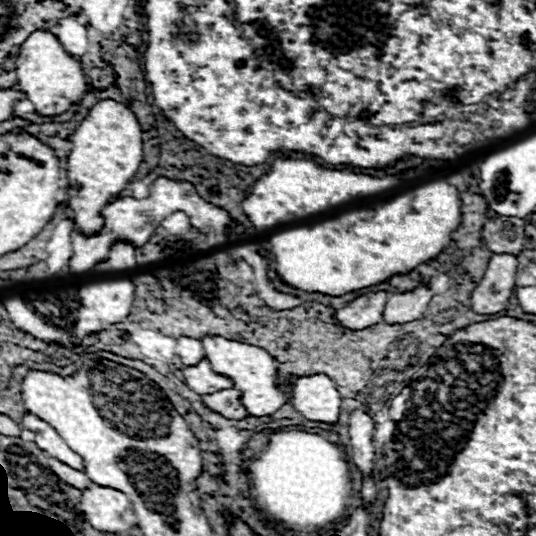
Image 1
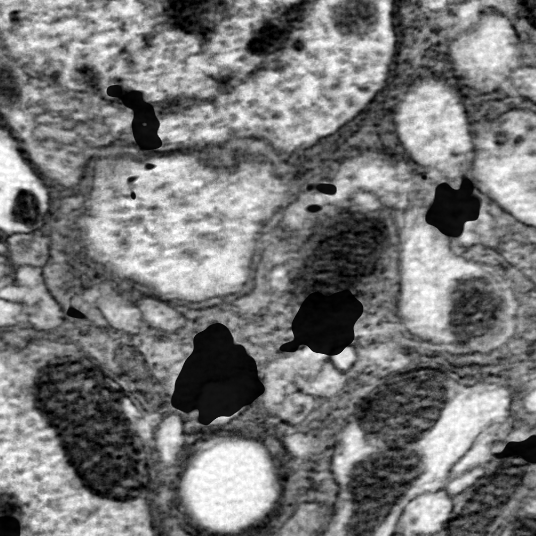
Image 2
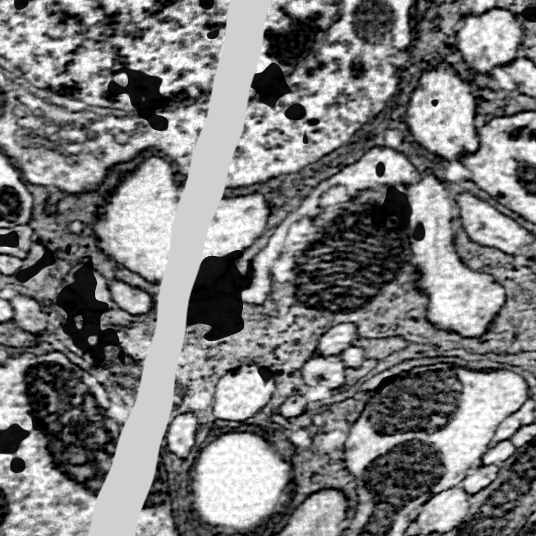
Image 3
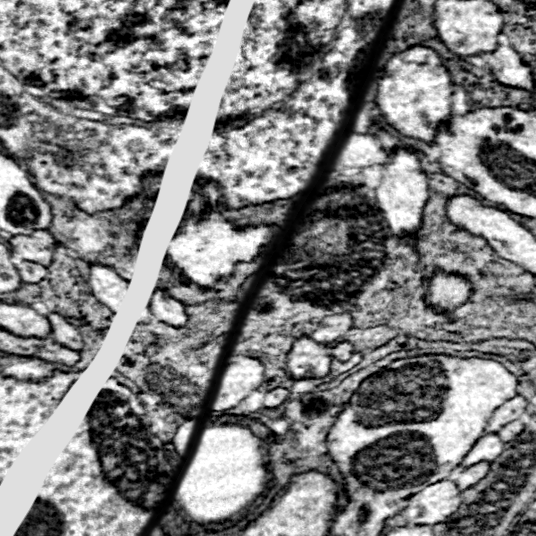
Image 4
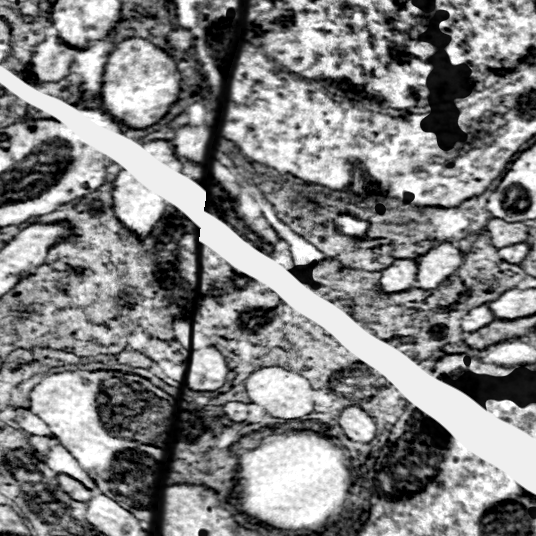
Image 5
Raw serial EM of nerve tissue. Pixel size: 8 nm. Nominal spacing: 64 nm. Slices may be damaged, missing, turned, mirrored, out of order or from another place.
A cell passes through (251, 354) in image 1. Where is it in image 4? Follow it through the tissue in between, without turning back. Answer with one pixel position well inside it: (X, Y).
(331, 327)

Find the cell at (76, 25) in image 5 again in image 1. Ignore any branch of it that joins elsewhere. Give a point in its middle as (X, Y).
(52, 80)

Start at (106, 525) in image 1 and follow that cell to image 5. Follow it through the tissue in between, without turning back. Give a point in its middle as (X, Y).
(109, 519)

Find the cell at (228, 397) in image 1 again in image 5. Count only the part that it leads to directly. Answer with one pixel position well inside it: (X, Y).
(238, 412)

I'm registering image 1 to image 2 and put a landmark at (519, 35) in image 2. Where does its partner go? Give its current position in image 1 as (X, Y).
(20, 47)

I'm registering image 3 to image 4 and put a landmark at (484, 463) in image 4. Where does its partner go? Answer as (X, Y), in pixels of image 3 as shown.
(493, 465)

